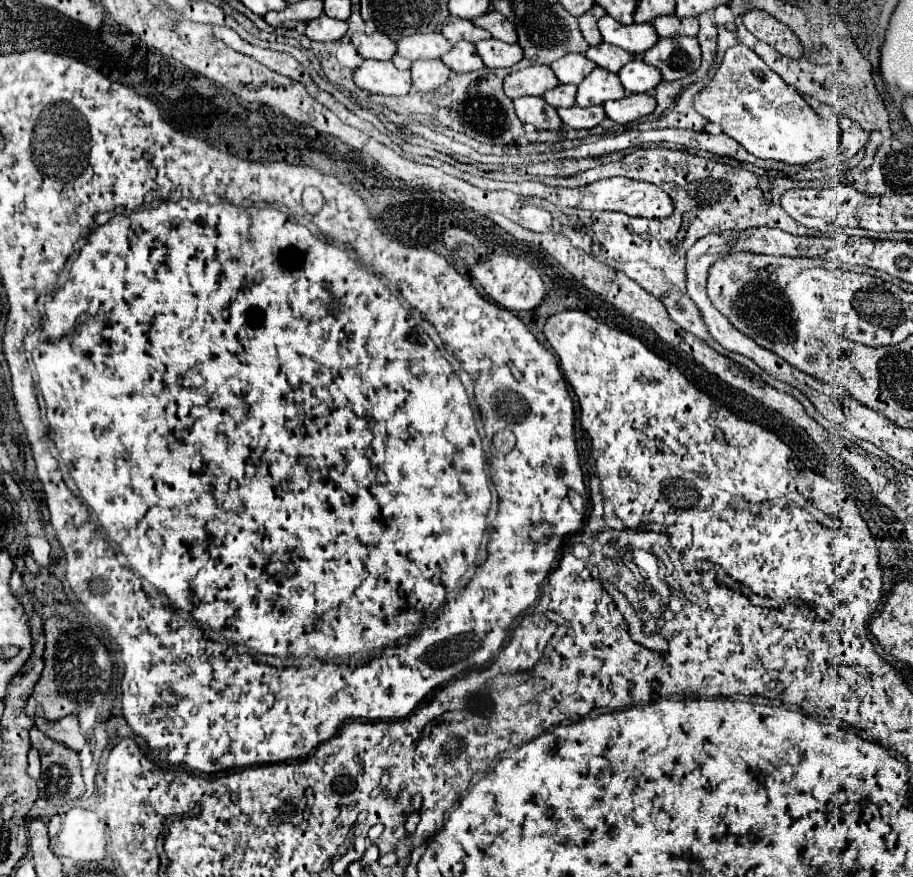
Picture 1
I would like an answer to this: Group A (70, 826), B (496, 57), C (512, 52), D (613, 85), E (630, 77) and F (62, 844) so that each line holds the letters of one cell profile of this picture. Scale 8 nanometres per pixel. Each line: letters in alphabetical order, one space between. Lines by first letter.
A F
B C
D
E

